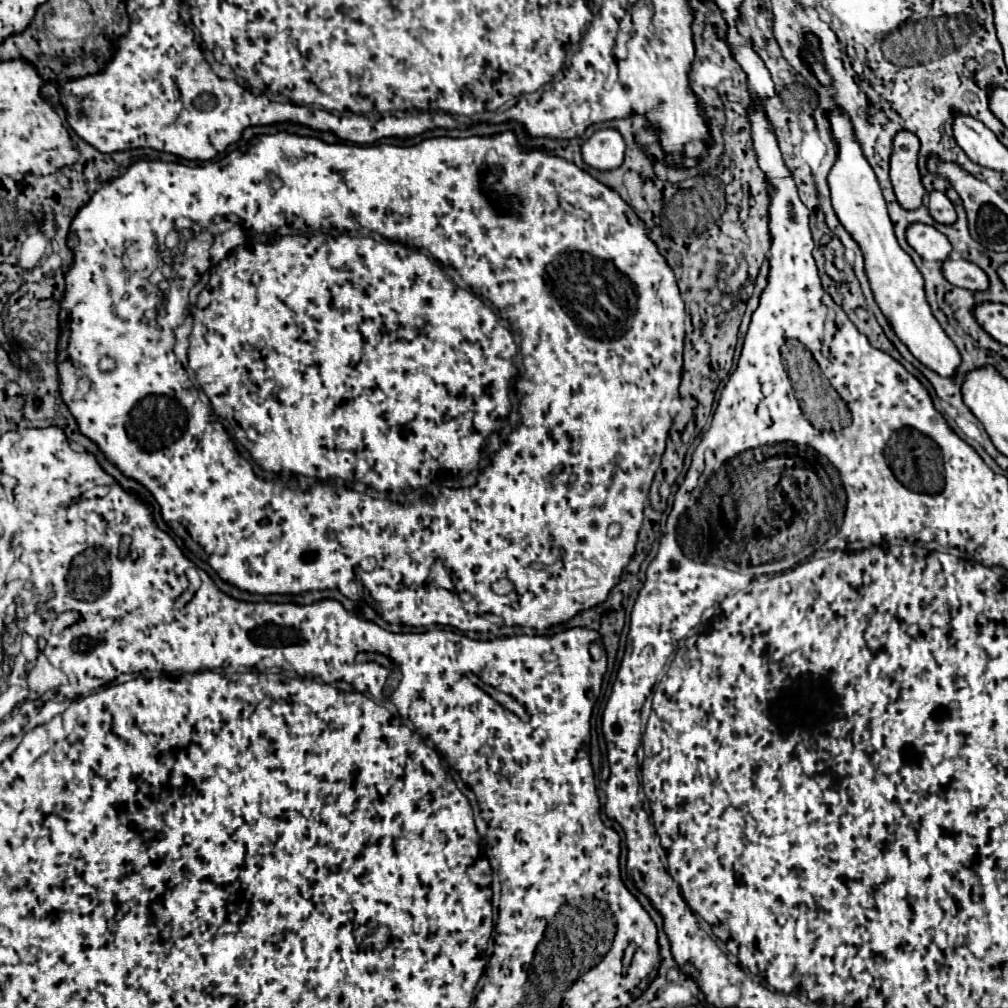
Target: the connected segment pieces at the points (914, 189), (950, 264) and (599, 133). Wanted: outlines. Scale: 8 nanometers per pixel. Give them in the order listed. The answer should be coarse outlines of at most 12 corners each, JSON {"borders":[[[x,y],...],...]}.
{"borders":[[[900,130],[890,180],[900,206],[920,208],[926,194],[916,166],[920,142]],[[964,258],[942,262],[944,278],[966,290],[986,290],[988,276]],[[614,128],[582,144],[584,162],[598,170],[624,162],[626,142]]]}

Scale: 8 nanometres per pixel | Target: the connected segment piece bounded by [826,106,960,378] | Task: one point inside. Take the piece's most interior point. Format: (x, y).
(898, 288)

